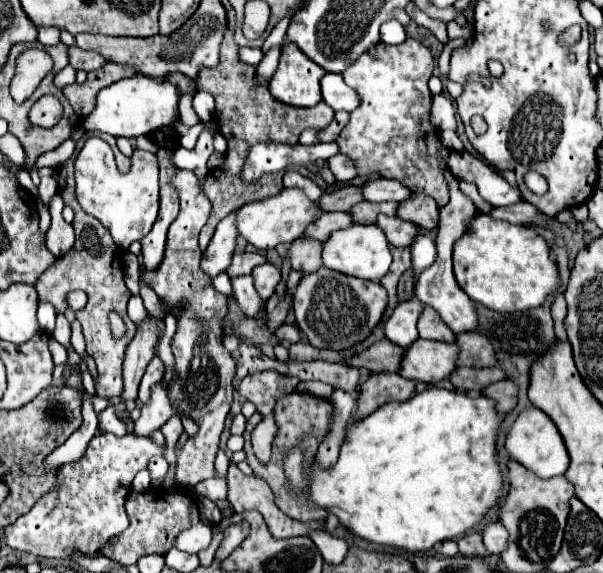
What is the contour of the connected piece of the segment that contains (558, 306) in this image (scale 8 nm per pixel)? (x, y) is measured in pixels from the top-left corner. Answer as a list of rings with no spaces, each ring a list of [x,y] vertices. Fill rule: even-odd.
[[[556,293],[556,295],[554,295],[554,301],[552,301],[552,317],[554,317],[554,325],[556,325],[556,337],[566,341],[566,331],[564,331],[566,301],[564,301],[562,293]]]

